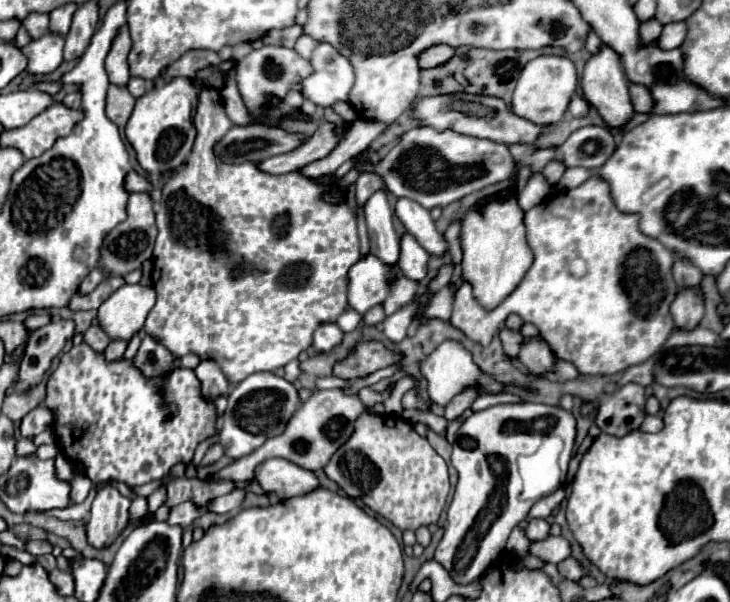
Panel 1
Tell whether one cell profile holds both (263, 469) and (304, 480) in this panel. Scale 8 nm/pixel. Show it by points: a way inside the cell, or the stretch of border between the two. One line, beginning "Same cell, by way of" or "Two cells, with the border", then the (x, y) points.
Same cell, by way of (264, 473)

